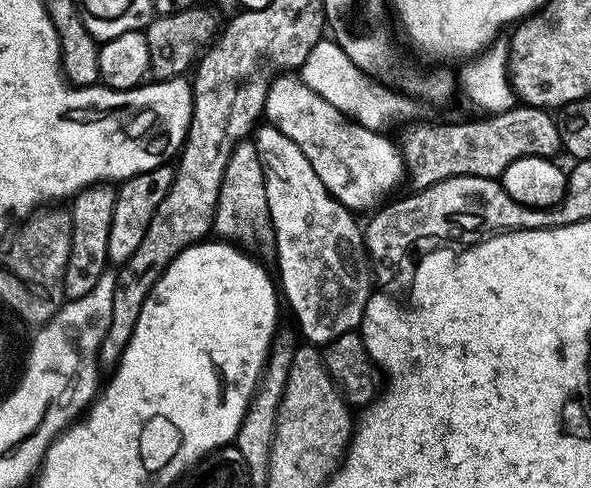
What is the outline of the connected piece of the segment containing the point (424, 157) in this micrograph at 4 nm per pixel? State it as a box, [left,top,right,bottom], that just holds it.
[403,104,563,191]

